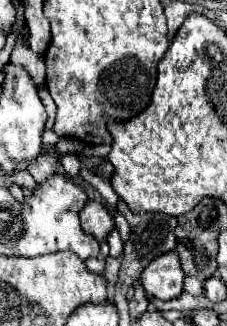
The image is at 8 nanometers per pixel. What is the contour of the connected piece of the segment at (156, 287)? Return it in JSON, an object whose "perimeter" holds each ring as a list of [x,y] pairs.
{"perimeter":[[[174,251],[164,253],[156,257],[152,263],[148,263],[140,277],[144,291],[160,301],[178,297],[182,293],[182,281],[184,281],[184,271]]]}

